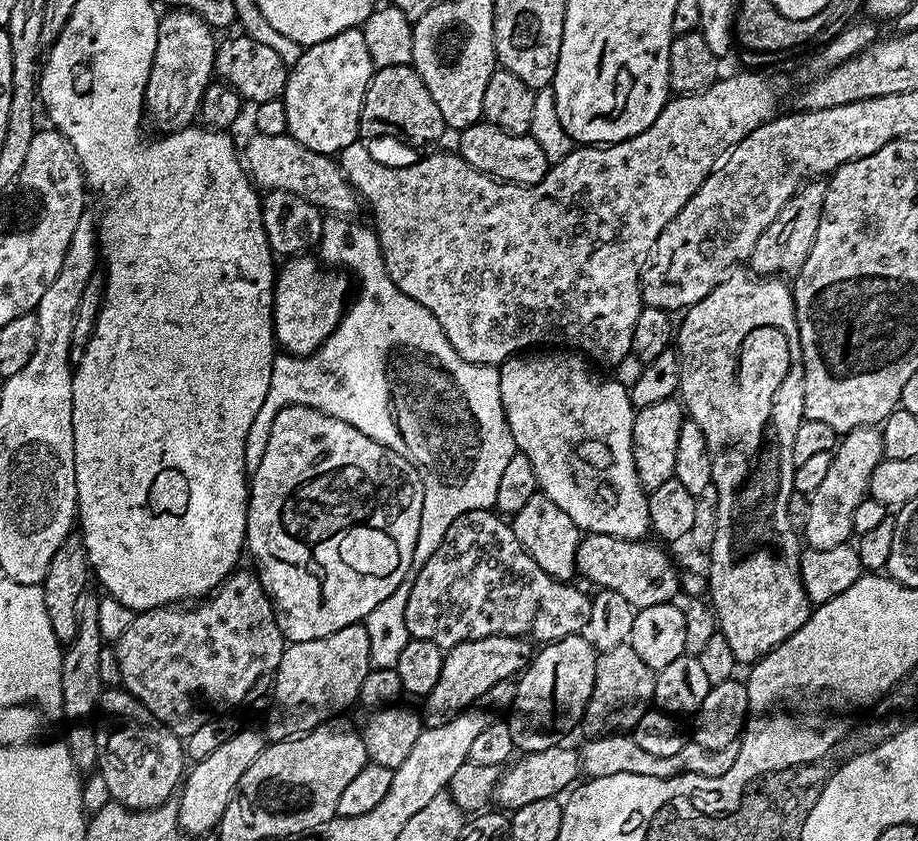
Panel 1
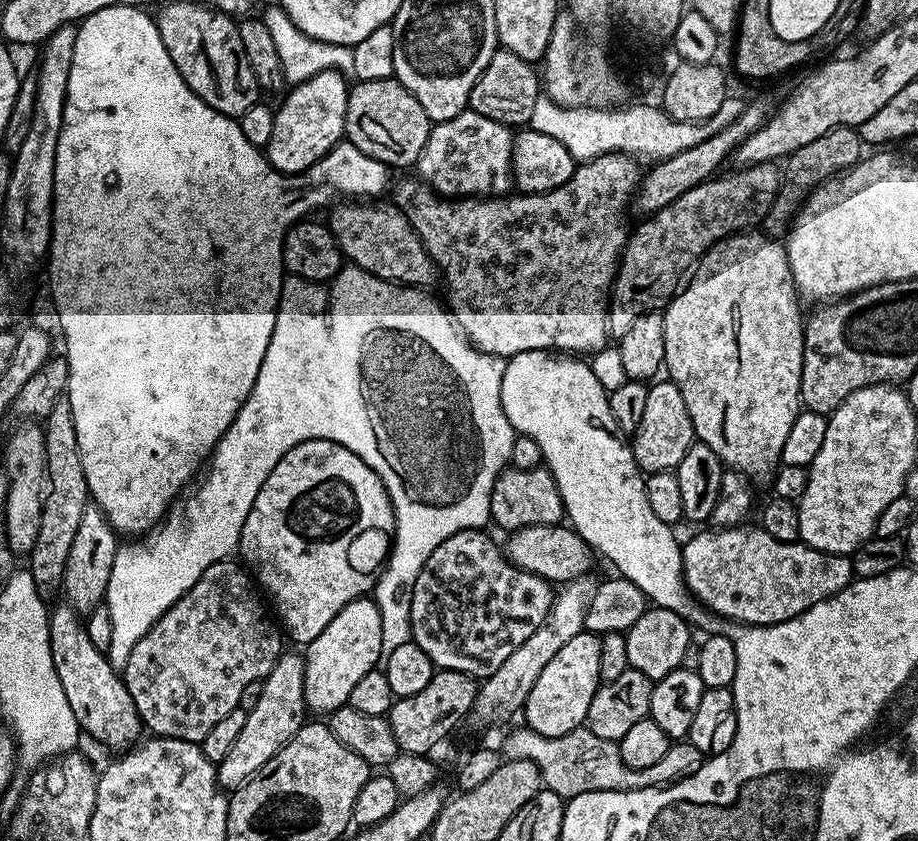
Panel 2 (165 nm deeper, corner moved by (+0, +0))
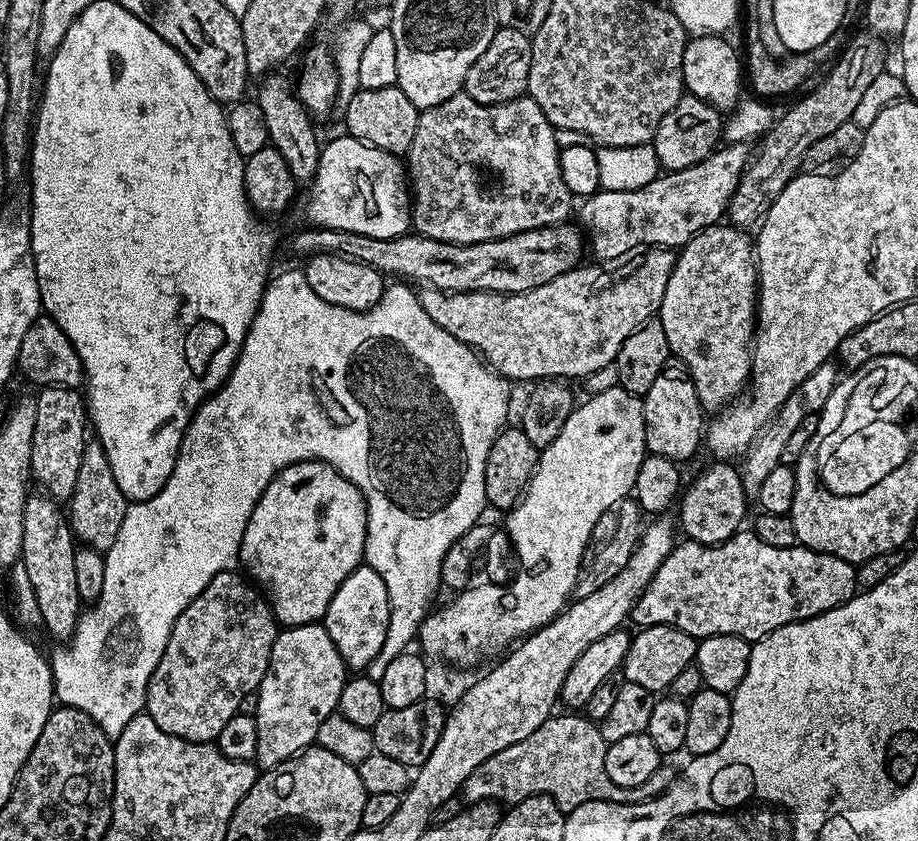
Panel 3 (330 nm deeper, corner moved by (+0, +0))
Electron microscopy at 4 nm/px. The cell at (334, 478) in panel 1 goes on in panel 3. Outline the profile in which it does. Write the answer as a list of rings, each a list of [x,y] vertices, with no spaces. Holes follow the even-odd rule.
[[[303,460],[297,464],[291,464],[289,468],[284,468],[272,479],[270,486],[266,486],[262,498],[255,504],[255,508],[251,512],[250,521],[246,524],[246,530],[243,531],[240,564],[243,569],[244,567],[246,568],[247,571],[245,570],[245,573],[249,577],[254,576],[255,579],[253,578],[253,581],[257,583],[263,593],[266,593],[267,599],[272,605],[272,613],[276,615],[277,625],[293,628],[294,626],[315,624],[323,621],[326,610],[330,606],[338,586],[342,586],[342,582],[346,582],[346,578],[350,578],[350,574],[355,568],[359,568],[364,564],[367,521],[366,502],[363,494],[358,490],[358,486],[354,486],[354,482],[350,482],[338,470],[334,470],[329,464],[322,463],[321,460]]]

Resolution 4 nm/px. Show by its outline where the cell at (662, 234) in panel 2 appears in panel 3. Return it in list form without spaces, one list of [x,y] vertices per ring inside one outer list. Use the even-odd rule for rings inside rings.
[[[649,247],[643,253],[644,257],[640,260],[640,265],[633,272],[625,274],[621,280],[603,280],[602,277],[596,276],[592,280],[592,272],[585,266],[577,266],[571,268],[566,274],[558,274],[558,278],[554,278],[550,282],[546,282],[546,286],[538,286],[529,292],[517,292],[515,294],[505,294],[502,292],[443,292],[437,288],[427,286],[419,289],[420,305],[422,310],[426,310],[426,314],[430,314],[430,318],[434,318],[434,322],[438,322],[438,326],[442,326],[442,330],[446,330],[446,334],[454,334],[454,338],[458,338],[458,342],[462,342],[473,352],[479,354],[484,363],[488,365],[492,371],[504,377],[509,382],[515,380],[532,380],[531,382],[539,382],[549,378],[568,378],[564,376],[577,376],[583,378],[594,374],[594,370],[602,370],[602,366],[607,364],[615,364],[618,350],[622,350],[622,342],[626,342],[626,338],[633,332],[635,328],[639,328],[641,324],[645,324],[647,320],[653,319],[659,313],[660,303],[666,294],[666,282],[670,282],[670,274],[672,267],[676,264],[677,253],[670,248]]]

